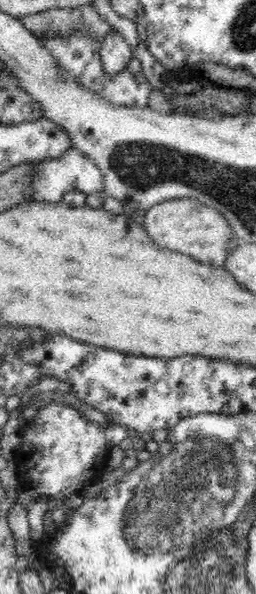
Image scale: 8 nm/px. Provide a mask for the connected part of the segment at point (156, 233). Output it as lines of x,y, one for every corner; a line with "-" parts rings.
193,198
158,203
158,205
150,207
140,221
156,245
170,251
190,255
194,262
206,266
223,266
228,253
239,243
239,239
233,235
227,219
223,215
212,207
198,203

